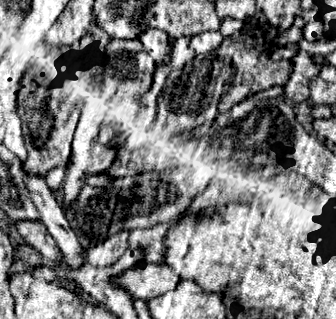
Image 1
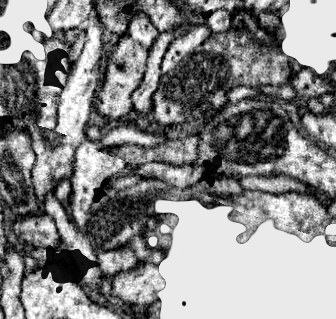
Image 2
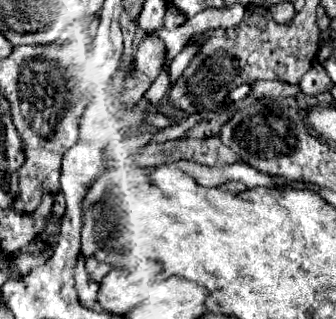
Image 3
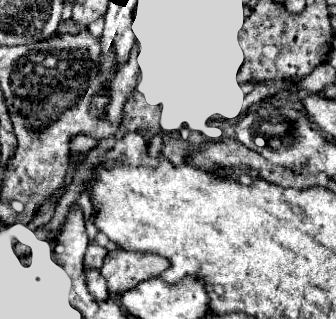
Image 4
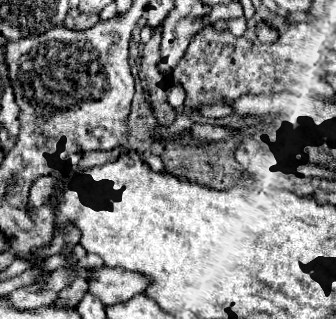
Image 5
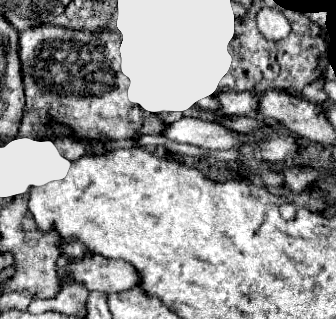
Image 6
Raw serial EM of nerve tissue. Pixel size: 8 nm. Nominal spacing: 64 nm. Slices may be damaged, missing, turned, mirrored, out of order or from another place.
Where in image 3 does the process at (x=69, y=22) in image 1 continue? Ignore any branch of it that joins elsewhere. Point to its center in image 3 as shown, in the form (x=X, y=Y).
(x=86, y=1)

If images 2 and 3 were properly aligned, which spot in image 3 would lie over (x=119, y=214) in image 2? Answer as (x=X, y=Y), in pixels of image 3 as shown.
(x=110, y=215)

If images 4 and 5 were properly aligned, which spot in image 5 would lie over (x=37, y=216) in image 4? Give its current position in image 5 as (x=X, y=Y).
(x=28, y=234)

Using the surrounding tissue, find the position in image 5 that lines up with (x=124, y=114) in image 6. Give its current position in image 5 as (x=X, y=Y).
(x=121, y=121)

